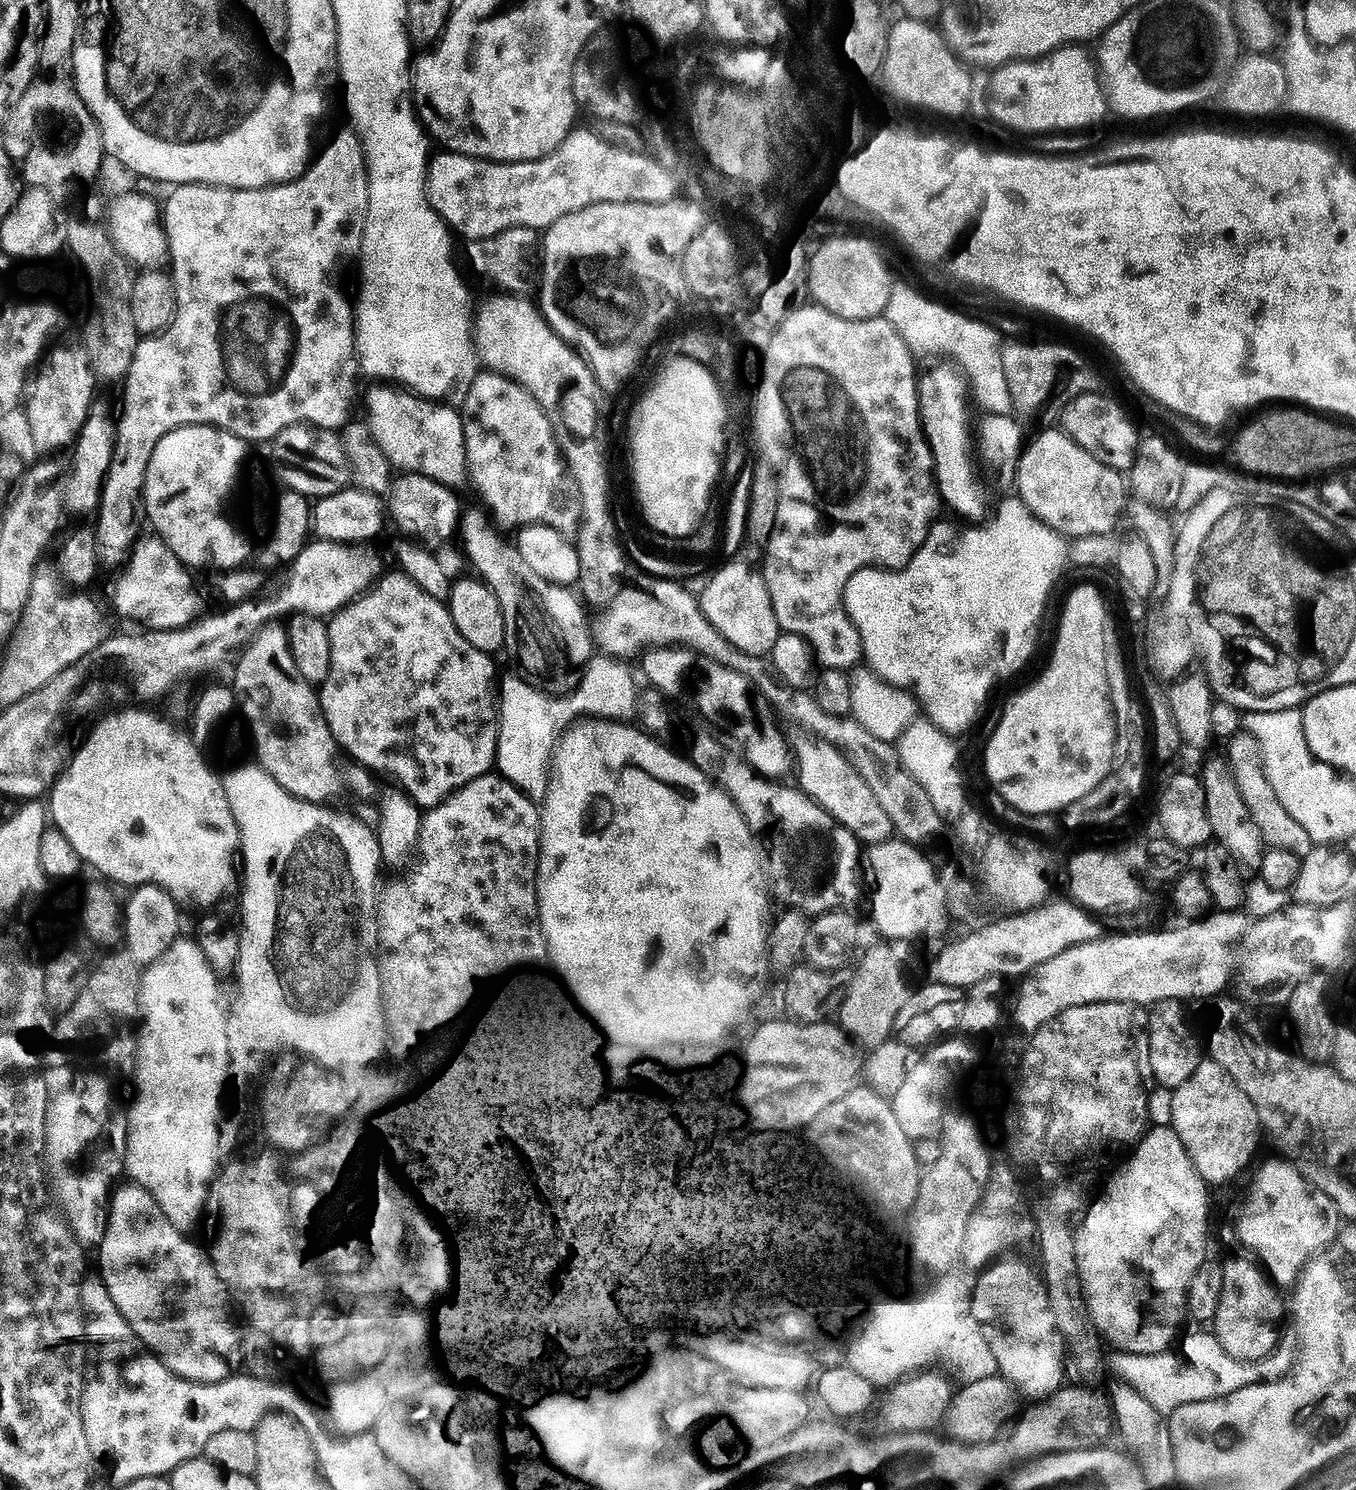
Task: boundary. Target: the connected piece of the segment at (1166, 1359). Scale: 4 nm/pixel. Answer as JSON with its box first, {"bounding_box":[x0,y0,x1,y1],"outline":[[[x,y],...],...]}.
{"bounding_box":[1110,1330,1294,1414],"outline":[[[1196,1330],[1188,1337],[1185,1335],[1171,1350],[1139,1356],[1138,1354],[1113,1355],[1110,1368],[1121,1381],[1128,1383],[1146,1400],[1155,1410],[1163,1414],[1177,1412],[1182,1406],[1194,1402],[1210,1402],[1224,1400],[1243,1388],[1255,1384],[1262,1384],[1269,1380],[1281,1380],[1286,1376],[1294,1363],[1294,1352],[1290,1347],[1277,1347],[1265,1360],[1247,1364],[1241,1360],[1230,1358],[1226,1350],[1218,1342],[1218,1338],[1211,1331]]]}

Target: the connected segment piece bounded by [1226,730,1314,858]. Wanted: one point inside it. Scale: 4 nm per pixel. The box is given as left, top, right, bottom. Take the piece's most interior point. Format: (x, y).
(1281, 832)

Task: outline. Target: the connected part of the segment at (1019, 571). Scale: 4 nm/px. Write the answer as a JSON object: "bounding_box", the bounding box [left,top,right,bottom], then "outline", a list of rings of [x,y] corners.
{"bounding_box":[844,498,1070,738],"outline":[[[1013,498],[1013,500],[1002,501],[996,517],[994,516],[995,512],[987,522],[981,523],[979,526],[968,526],[965,532],[959,532],[952,524],[937,522],[932,525],[930,534],[918,550],[918,554],[914,554],[914,558],[904,568],[899,570],[863,568],[861,572],[854,574],[854,578],[850,578],[844,591],[844,605],[849,618],[860,631],[867,667],[871,668],[877,676],[881,676],[886,683],[894,685],[895,688],[910,690],[916,697],[916,703],[922,709],[923,715],[931,720],[934,726],[953,738],[960,738],[960,735],[975,722],[980,707],[987,702],[992,687],[999,680],[1004,680],[1007,676],[1022,671],[1031,662],[1032,655],[1036,652],[1036,631],[1040,628],[1040,619],[1044,616],[1048,595],[1051,594],[1052,587],[1059,582],[1064,567],[1069,567],[1070,564],[1068,559],[1069,541],[1065,537],[1059,536],[1054,530],[1050,530],[1050,526],[1043,524],[1024,505],[1023,500]]]}

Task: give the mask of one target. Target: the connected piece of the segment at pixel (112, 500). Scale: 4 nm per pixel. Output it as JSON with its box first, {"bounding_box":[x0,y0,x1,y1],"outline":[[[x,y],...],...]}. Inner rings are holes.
{"bounding_box":[94,126,370,569],"outline":[[[345,126],[332,141],[324,148],[324,153],[317,155],[312,163],[308,165],[306,171],[296,180],[291,180],[285,184],[278,186],[270,186],[269,188],[259,188],[258,190],[238,190],[237,188],[219,188],[218,186],[210,186],[209,184],[181,184],[173,187],[172,192],[168,196],[168,201],[162,204],[162,219],[164,221],[164,233],[168,236],[168,254],[170,257],[170,275],[172,284],[176,287],[176,313],[170,322],[170,326],[165,332],[160,332],[156,336],[146,336],[140,341],[140,345],[136,347],[134,354],[134,362],[128,371],[128,377],[122,381],[122,389],[124,388],[124,409],[119,409],[118,423],[116,425],[116,445],[114,446],[114,460],[110,462],[110,474],[106,474],[104,479],[104,490],[100,499],[100,511],[95,517],[94,535],[96,537],[96,552],[100,556],[101,565],[106,569],[119,569],[121,565],[127,561],[132,555],[132,549],[136,547],[137,540],[141,539],[142,533],[146,528],[146,513],[144,511],[144,483],[146,482],[146,470],[150,470],[150,458],[154,454],[154,450],[158,450],[158,442],[162,442],[162,438],[166,438],[166,434],[170,434],[179,428],[189,428],[195,424],[205,424],[208,428],[221,428],[224,432],[234,434],[238,438],[255,442],[255,440],[275,441],[277,436],[282,435],[286,430],[291,428],[299,428],[307,426],[309,428],[323,428],[325,432],[339,433],[353,419],[352,411],[356,408],[356,383],[362,380],[360,371],[360,356],[356,353],[356,345],[358,337],[356,335],[356,310],[353,301],[348,301],[348,296],[344,293],[344,288],[340,285],[340,267],[343,266],[344,260],[359,257],[360,245],[364,243],[364,223],[368,217],[368,207],[370,206],[370,186],[368,185],[368,163],[364,157],[364,143],[360,140],[360,135],[351,127]]]}

